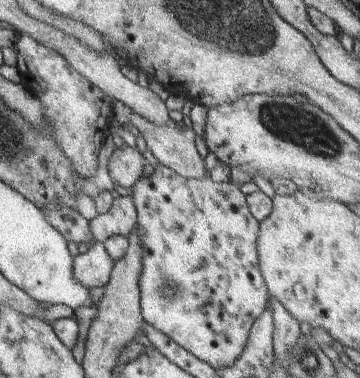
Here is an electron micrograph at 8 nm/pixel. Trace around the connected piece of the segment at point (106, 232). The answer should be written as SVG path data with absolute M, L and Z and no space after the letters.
M119 196L112 208L105 213L99 213L89 221L90 232L95 241L103 244L113 236L129 237L138 224L138 213L132 197Z

